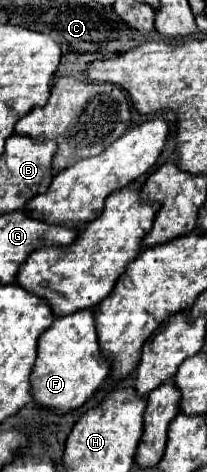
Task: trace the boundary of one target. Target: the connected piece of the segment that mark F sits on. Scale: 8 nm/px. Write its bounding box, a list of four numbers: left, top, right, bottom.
[31,309,109,415]

